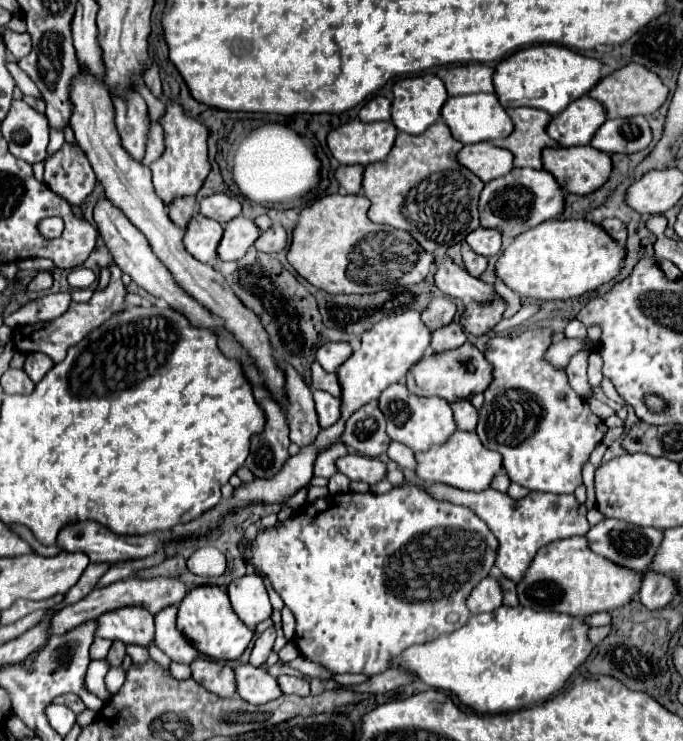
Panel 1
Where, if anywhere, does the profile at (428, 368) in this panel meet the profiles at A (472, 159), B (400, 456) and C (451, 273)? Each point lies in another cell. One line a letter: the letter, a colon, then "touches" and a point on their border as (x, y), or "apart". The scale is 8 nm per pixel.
A: apart
B: apart
C: apart

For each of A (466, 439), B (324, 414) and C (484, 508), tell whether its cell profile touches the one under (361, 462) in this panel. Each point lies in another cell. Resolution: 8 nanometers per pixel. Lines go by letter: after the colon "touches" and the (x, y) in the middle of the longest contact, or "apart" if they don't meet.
A: apart
B: apart
C: apart

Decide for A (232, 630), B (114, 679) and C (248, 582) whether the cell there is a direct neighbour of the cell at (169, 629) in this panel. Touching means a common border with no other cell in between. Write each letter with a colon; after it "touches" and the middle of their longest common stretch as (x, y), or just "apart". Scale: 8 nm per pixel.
A: touches (182, 632)
B: apart
C: apart

